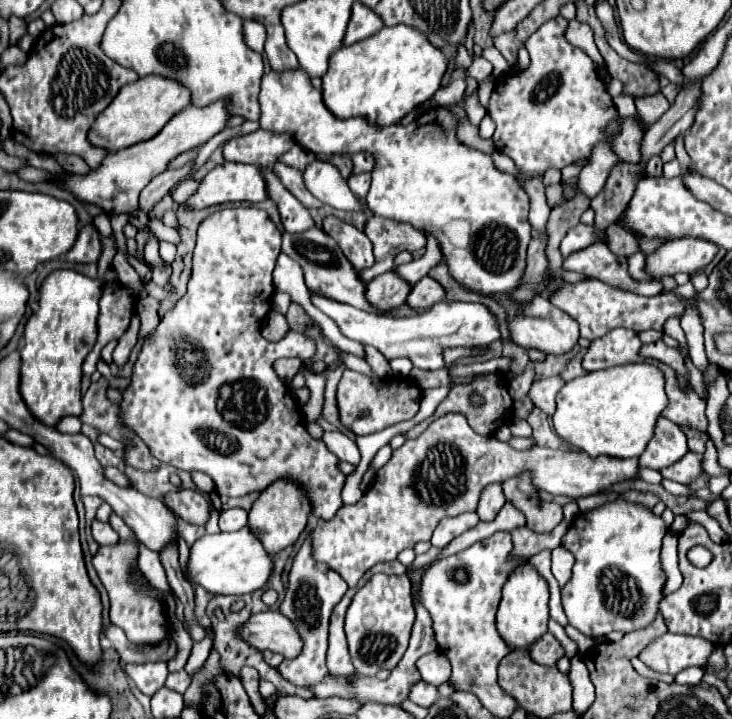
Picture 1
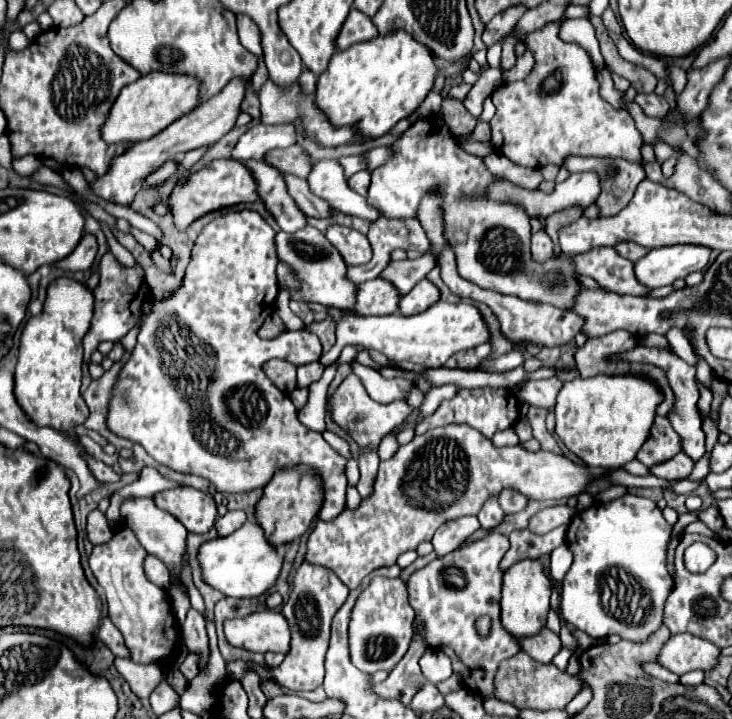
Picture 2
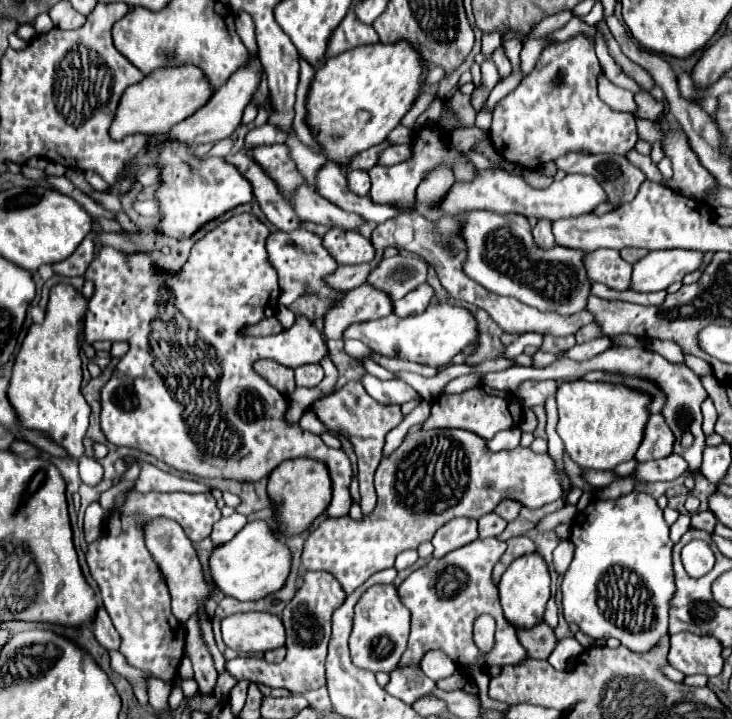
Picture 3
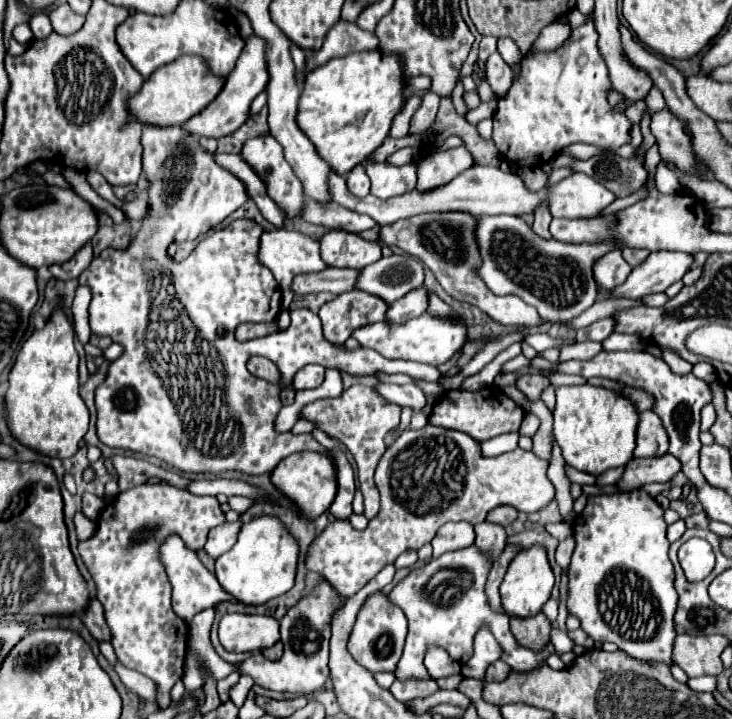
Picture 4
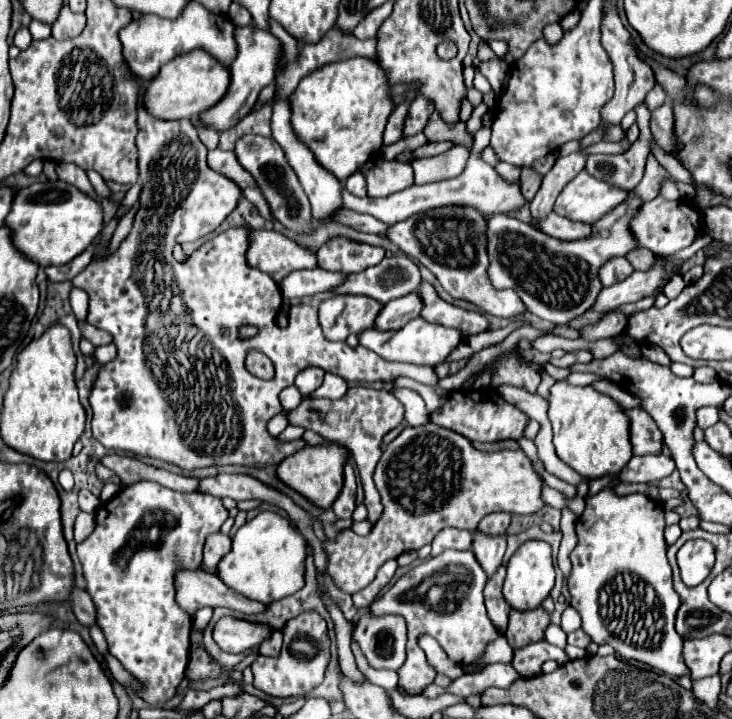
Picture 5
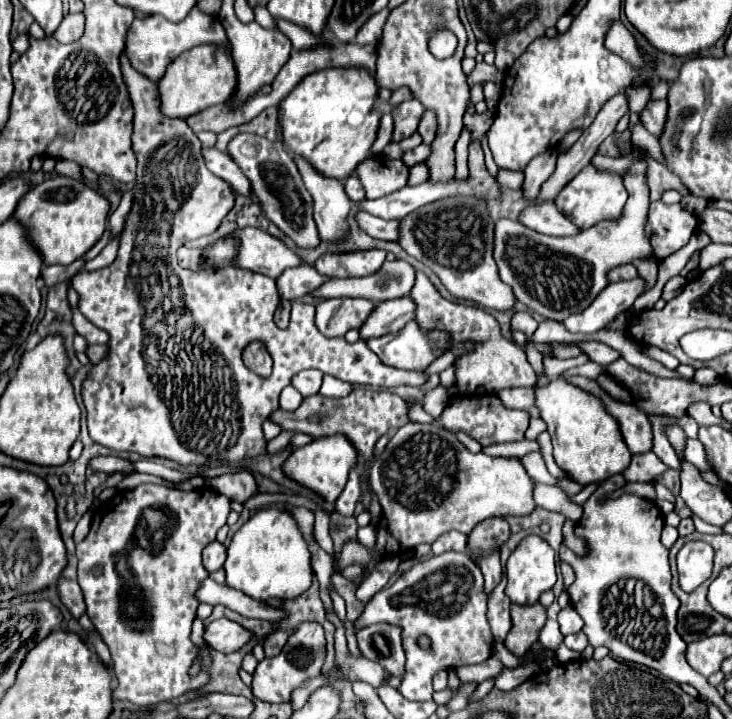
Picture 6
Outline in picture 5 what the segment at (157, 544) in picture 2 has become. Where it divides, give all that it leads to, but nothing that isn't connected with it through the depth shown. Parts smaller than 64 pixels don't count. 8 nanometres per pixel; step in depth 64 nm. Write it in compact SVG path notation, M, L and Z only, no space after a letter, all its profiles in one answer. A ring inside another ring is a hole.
M182 570L176 574L176 600L188 612L194 614L202 606L224 606L244 614L260 614L266 604L248 600L238 592L232 592L218 576L206 570Z

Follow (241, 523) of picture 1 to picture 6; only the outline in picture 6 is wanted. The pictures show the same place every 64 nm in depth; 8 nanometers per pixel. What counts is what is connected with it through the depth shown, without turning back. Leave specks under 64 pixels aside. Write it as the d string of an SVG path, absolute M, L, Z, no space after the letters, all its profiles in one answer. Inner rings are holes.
M216 540L212 544L208 544L202 552L202 564L208 570L208 574L220 570L224 566L224 560L226 560L226 548L224 548L224 544L220 544Z

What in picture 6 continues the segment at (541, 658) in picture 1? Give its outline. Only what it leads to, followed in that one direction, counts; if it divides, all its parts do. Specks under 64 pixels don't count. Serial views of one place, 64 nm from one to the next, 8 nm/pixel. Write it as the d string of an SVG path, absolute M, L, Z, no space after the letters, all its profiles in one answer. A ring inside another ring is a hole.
M536 602L532 606L518 606L511 604L510 614L512 614L512 630L504 640L504 646L518 658L522 658L530 646L538 640L538 632L547 620L546 608Z

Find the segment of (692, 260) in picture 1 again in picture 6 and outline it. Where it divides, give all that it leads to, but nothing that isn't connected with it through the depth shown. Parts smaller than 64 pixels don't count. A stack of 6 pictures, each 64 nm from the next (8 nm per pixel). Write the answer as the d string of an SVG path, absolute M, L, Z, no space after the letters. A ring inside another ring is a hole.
M628 280L616 282L604 288L596 300L578 314L568 316L564 326L572 334L594 334L606 328L618 314L632 308L634 300L644 292L644 280Z

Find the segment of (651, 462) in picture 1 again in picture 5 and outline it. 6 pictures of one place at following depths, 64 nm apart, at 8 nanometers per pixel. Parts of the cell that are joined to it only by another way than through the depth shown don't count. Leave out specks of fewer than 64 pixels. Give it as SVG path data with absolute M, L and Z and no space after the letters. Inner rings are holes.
M630 408L630 410L624 410L624 414L630 418L632 452L636 456L660 454L662 434L660 434L656 422L648 416L648 412L644 412L642 408Z

